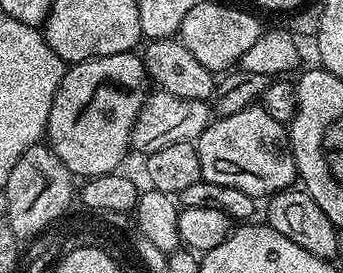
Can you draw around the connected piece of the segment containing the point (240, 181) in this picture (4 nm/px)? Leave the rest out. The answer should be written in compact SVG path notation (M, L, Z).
M260 103L246 106L226 117L210 120L195 142L199 167L204 180L223 183L223 187L236 187L247 191L255 199L265 199L290 188L298 180L293 148L289 145L289 130L279 124Z

